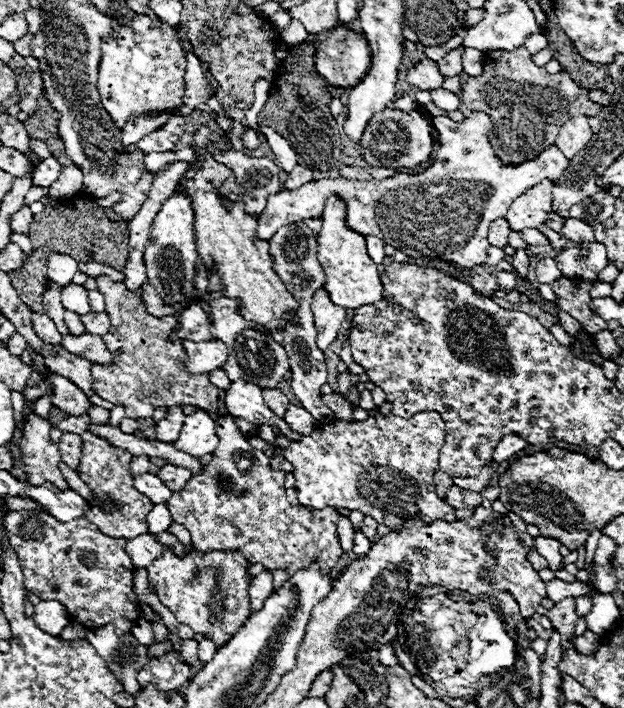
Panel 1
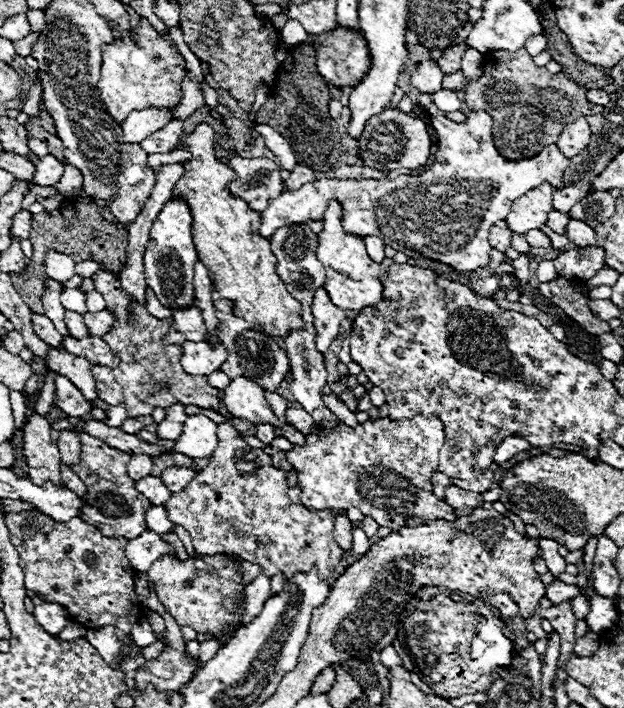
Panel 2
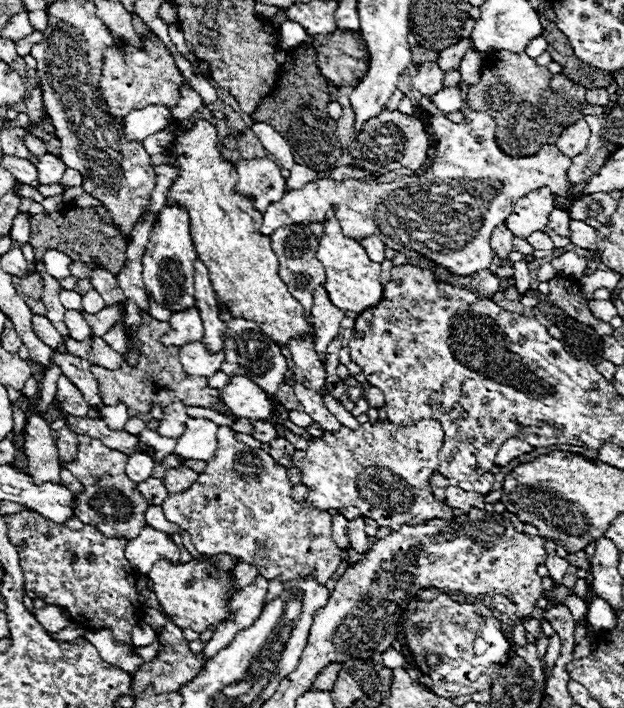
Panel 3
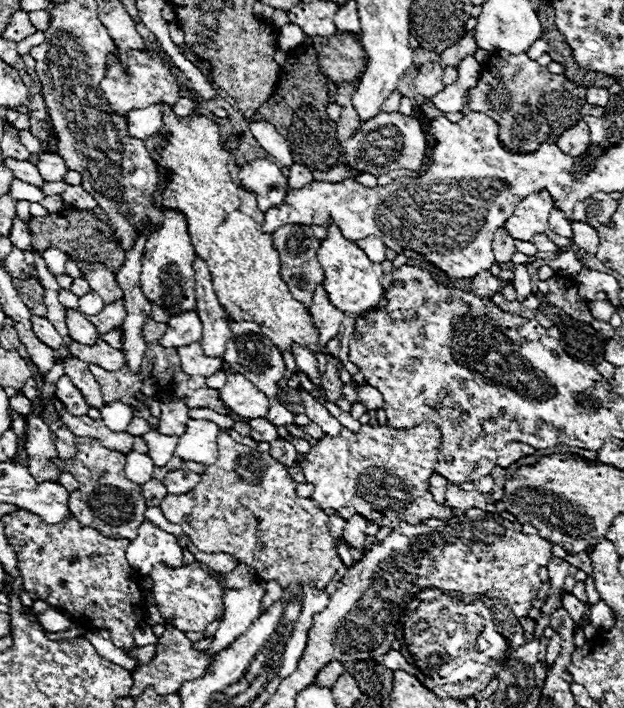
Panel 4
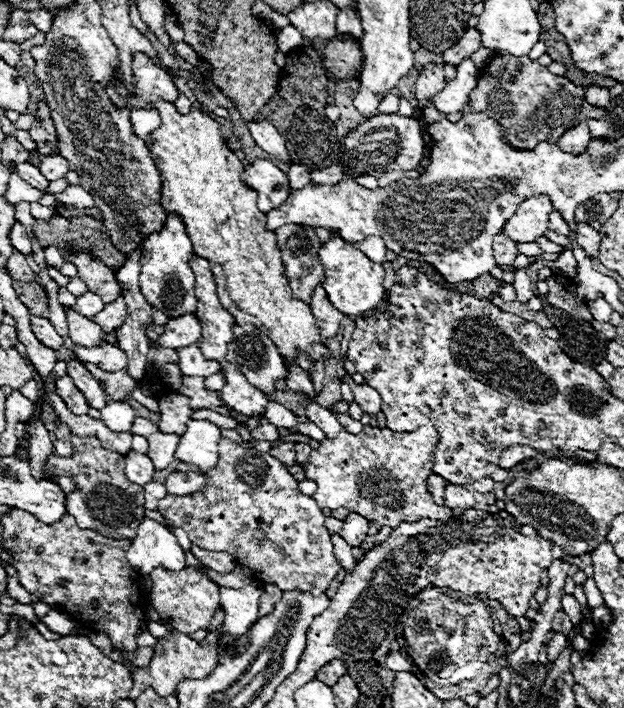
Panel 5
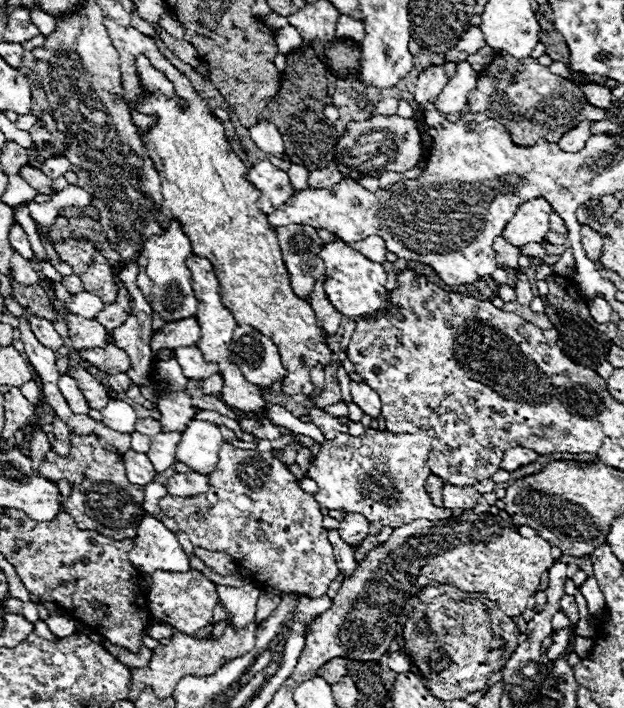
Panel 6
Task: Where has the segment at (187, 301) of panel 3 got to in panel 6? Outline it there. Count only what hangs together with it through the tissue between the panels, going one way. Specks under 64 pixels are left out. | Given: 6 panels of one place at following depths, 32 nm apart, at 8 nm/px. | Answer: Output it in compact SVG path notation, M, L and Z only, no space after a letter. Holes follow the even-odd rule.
M170 220L170 226L160 234L160 236L150 236L140 252L138 264L138 282L144 298L148 304L152 304L154 312L158 312L162 318L170 320L180 320L184 316L196 316L196 298L194 298L194 288L192 288L192 274L186 266L188 256L192 256L192 246L188 236L184 234L182 226L178 220Z

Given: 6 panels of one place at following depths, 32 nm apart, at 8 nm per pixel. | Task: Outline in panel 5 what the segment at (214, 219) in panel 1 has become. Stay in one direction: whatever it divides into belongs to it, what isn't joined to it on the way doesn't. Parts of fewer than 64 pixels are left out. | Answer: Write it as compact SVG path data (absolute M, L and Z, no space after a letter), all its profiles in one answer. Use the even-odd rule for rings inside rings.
M176 78L180 94L192 100L190 114L182 116L174 104L154 102L146 108L158 108L162 126L150 134L150 156L162 176L162 208L176 212L186 224L186 232L194 244L194 254L212 264L214 282L222 306L234 316L238 324L258 324L258 328L272 338L278 352L290 358L290 374L286 390L314 396L314 384L298 364L296 348L306 350L314 360L328 358L328 348L320 344L320 330L310 312L310 306L292 298L288 280L284 278L282 258L276 246L274 232L266 232L266 214L256 206L256 192L242 184L242 162L230 152L222 140L220 124L206 116L200 102L192 94L186 80Z

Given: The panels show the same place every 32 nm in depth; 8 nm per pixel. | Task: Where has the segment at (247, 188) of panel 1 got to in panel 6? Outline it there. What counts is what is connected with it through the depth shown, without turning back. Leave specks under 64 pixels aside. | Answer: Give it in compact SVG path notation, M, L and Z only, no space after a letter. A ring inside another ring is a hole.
M260 160L248 168L244 176L254 188L260 190L258 206L264 214L272 214L280 204L284 204L296 190L290 186L288 174L270 164L268 160Z

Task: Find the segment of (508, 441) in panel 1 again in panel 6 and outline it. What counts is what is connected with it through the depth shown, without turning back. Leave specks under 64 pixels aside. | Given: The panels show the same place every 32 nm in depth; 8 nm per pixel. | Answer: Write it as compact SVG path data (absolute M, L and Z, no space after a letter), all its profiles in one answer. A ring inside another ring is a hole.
M516 446L516 448L510 448L510 450L504 452L504 458L502 458L500 468L512 472L512 470L516 470L516 468L522 466L522 464L530 464L530 462L534 462L536 458L538 458L538 454L532 452L530 448Z

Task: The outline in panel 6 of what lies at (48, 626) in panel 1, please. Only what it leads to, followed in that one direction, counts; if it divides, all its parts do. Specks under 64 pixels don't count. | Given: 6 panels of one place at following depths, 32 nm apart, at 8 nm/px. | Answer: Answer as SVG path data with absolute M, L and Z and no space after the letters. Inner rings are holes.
M50 614L46 618L46 624L50 628L50 632L54 632L58 638L70 636L76 632L76 622L70 616L62 616L62 614Z

